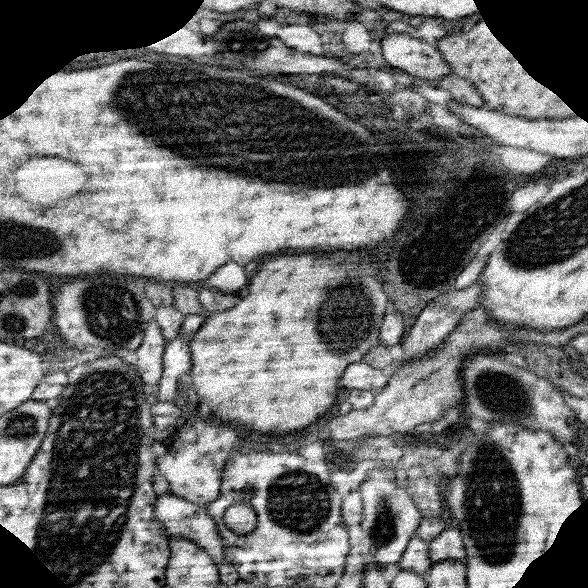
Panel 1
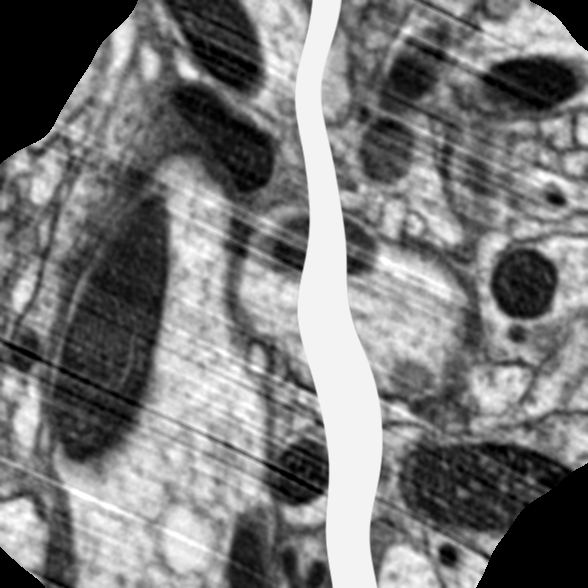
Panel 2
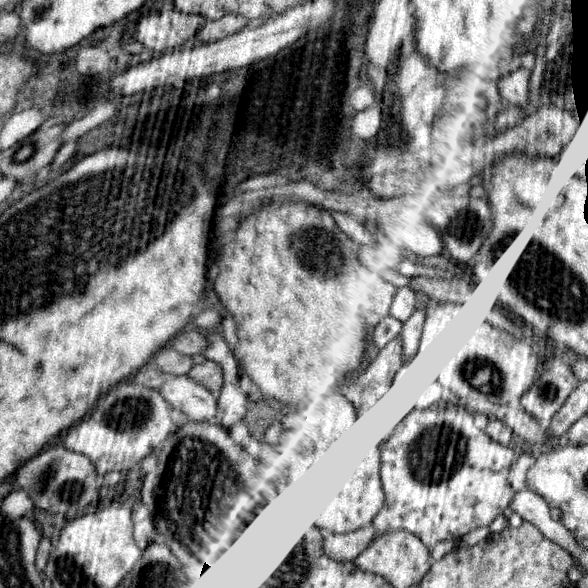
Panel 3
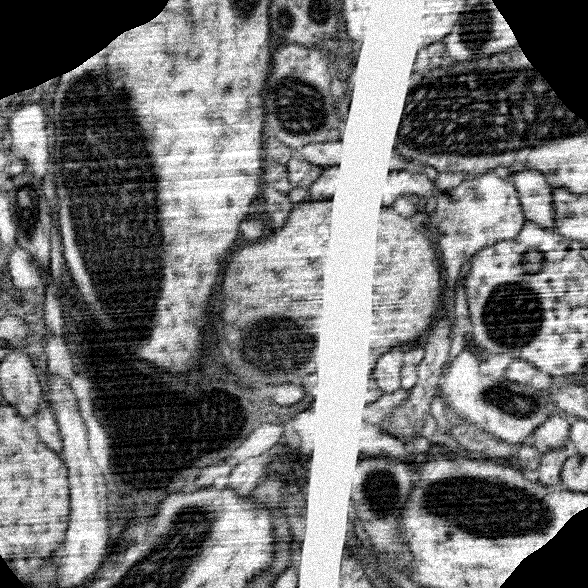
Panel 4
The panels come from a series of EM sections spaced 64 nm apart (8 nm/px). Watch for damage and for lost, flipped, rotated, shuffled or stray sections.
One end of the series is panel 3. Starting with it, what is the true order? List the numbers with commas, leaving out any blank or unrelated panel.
3, 4, 1, 2

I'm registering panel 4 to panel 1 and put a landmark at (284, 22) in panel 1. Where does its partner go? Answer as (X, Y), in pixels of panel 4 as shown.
(6, 256)

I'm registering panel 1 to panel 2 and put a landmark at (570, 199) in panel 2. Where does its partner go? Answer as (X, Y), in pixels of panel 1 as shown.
(381, 554)

